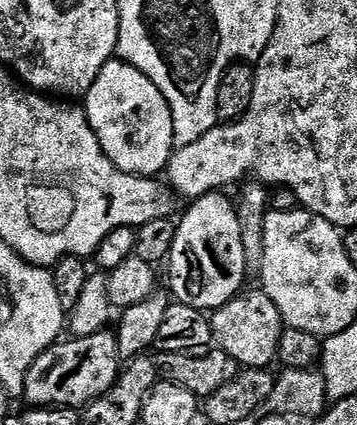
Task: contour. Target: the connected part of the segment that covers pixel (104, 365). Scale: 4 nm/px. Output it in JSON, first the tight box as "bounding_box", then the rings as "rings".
{"bounding_box":[24,331,122,409],"rings":[[[112,331],[62,339],[31,362],[31,370],[27,370],[24,403],[35,408],[84,409],[85,405],[111,390],[122,367],[117,337]]]}

